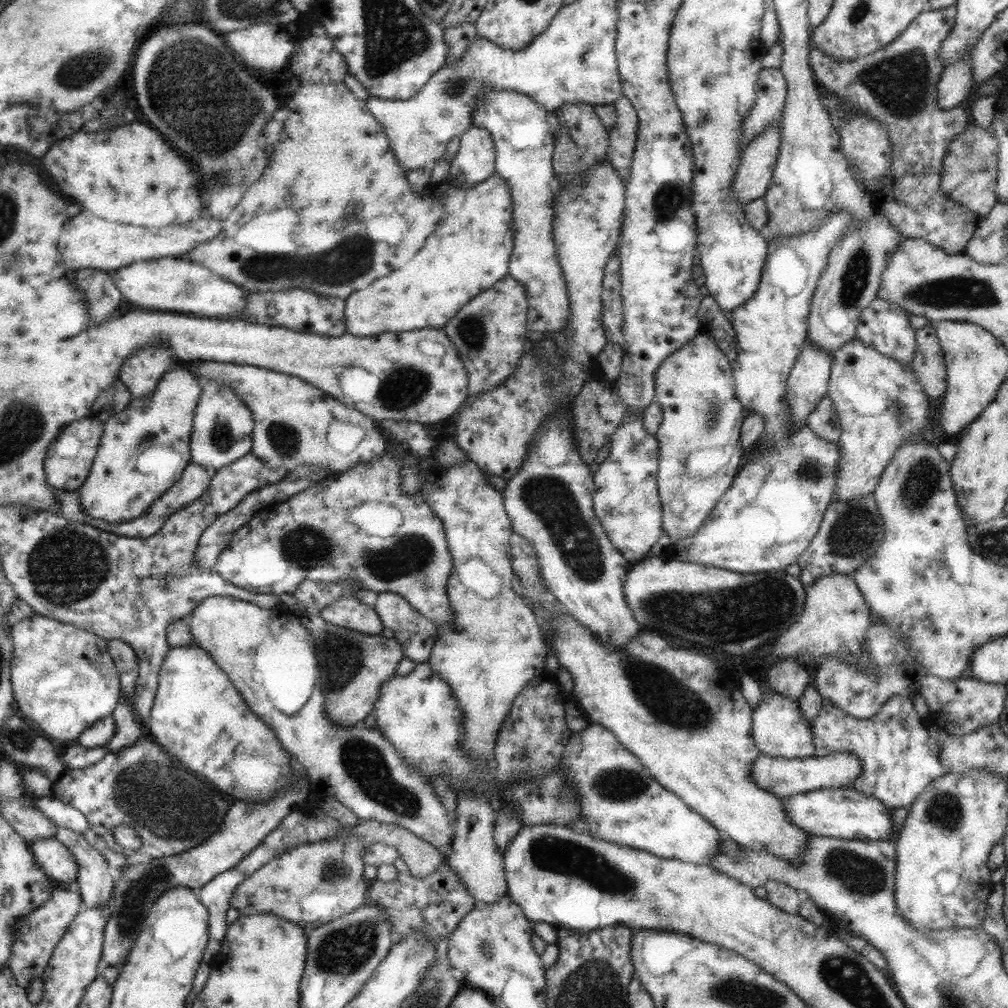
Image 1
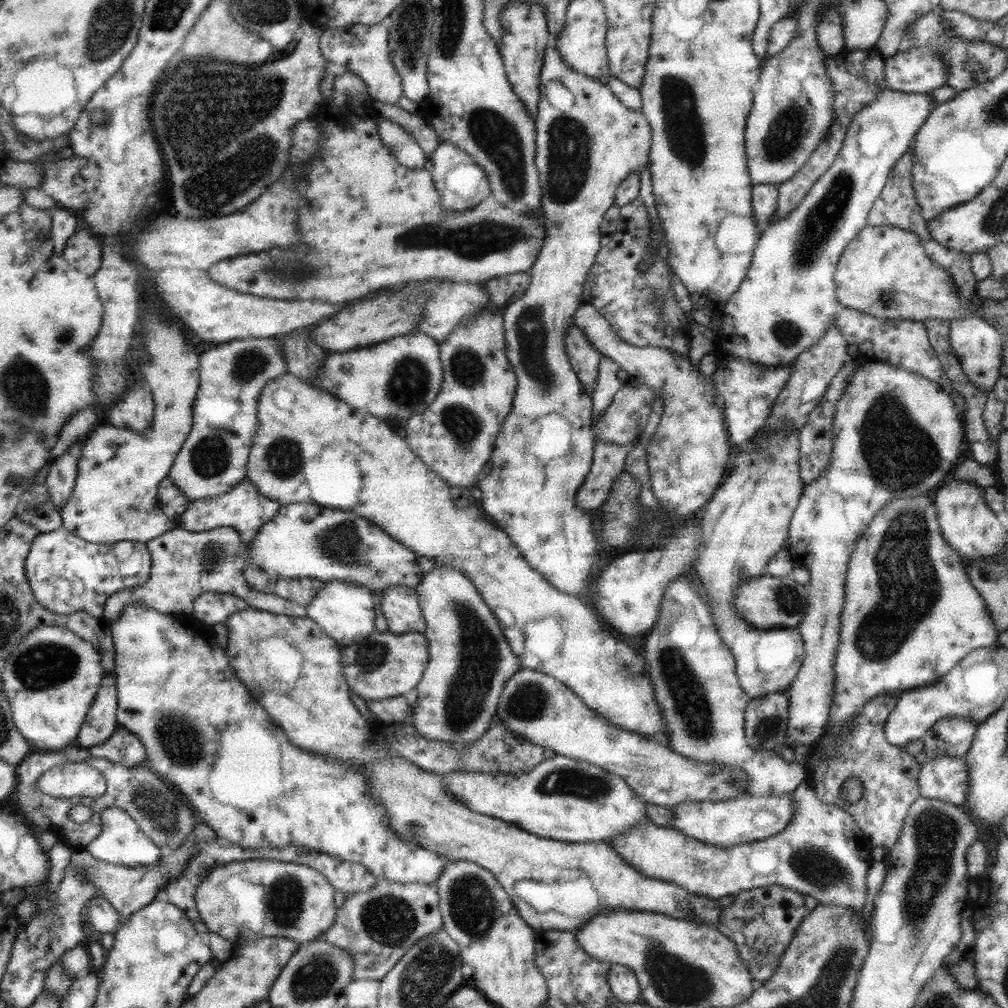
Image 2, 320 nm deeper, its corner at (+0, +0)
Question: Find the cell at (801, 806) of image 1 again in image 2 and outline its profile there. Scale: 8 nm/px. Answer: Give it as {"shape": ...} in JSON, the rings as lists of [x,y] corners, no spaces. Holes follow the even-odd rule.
{"shape":[[[791,793],[780,796],[752,796],[750,794],[723,801],[686,801],[671,807],[674,814],[672,828],[694,840],[718,848],[767,839],[787,828],[794,816]]]}

